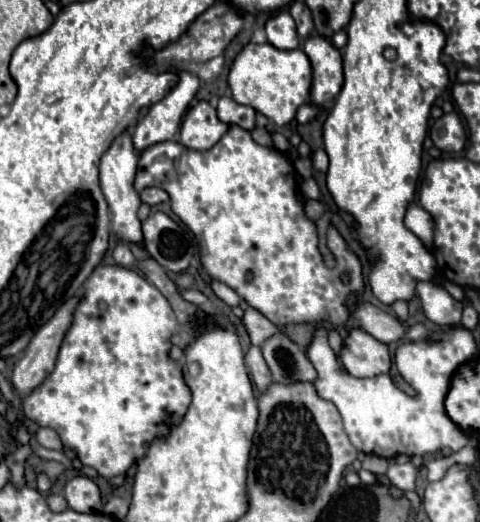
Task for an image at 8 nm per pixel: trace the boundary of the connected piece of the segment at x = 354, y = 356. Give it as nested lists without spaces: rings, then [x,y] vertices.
[[[351,330],[341,350],[341,362],[351,376],[369,378],[377,374],[387,374],[391,366],[391,356],[387,346],[373,340],[373,336],[369,336],[367,332]]]

